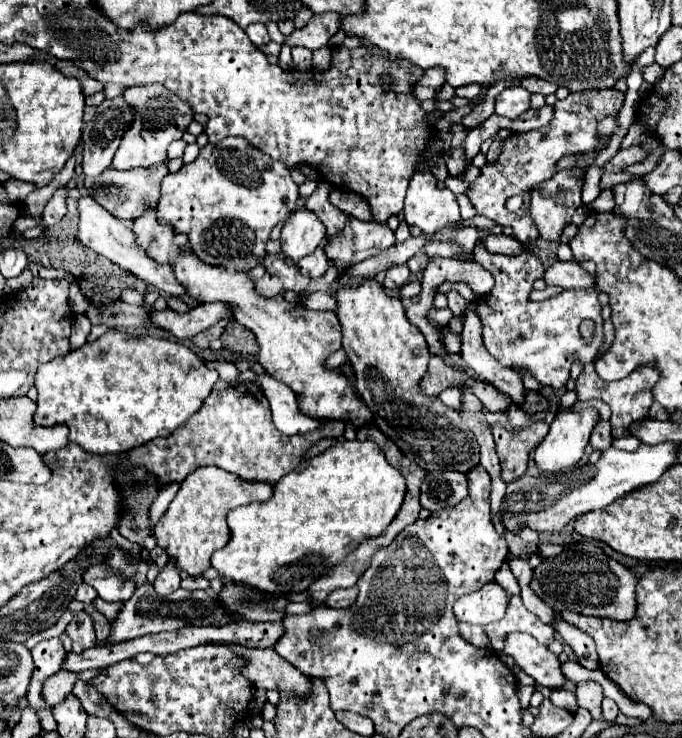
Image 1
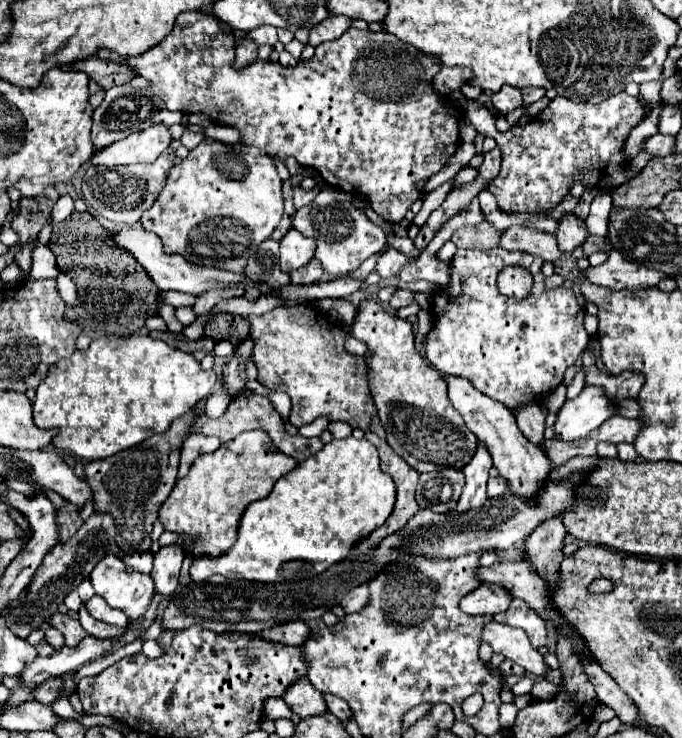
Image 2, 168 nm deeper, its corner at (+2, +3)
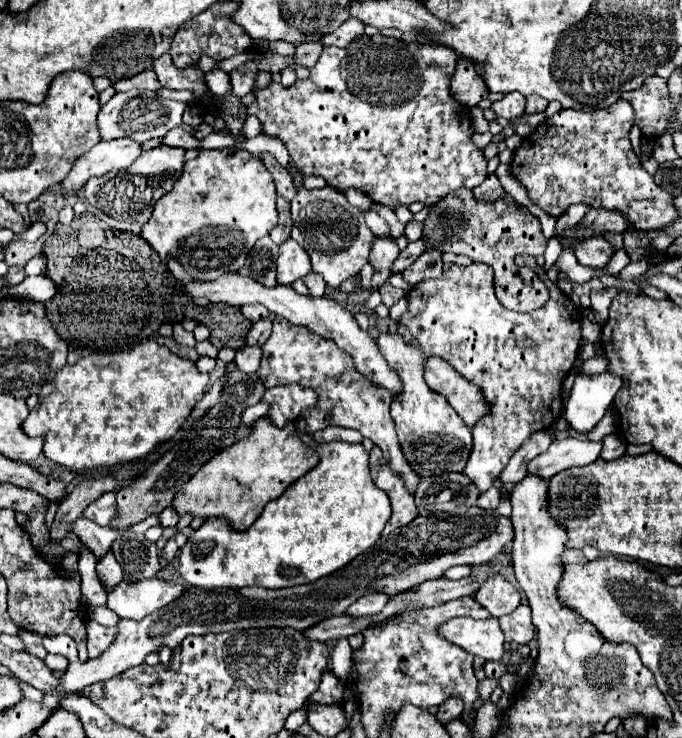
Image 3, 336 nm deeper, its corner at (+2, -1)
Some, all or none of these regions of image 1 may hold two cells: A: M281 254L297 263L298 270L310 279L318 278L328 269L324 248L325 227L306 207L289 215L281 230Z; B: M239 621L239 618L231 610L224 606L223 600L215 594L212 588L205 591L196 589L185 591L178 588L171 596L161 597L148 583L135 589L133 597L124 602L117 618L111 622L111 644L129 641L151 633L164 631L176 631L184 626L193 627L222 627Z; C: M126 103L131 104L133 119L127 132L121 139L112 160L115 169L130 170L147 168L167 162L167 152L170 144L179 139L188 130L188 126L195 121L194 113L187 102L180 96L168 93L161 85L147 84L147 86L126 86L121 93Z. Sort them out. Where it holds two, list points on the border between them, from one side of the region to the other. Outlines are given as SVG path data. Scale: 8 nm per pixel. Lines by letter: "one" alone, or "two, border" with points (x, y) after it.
A: two, border (323, 245), (319, 245), (311, 253), (303, 256), (296, 262)
B: one
C: one

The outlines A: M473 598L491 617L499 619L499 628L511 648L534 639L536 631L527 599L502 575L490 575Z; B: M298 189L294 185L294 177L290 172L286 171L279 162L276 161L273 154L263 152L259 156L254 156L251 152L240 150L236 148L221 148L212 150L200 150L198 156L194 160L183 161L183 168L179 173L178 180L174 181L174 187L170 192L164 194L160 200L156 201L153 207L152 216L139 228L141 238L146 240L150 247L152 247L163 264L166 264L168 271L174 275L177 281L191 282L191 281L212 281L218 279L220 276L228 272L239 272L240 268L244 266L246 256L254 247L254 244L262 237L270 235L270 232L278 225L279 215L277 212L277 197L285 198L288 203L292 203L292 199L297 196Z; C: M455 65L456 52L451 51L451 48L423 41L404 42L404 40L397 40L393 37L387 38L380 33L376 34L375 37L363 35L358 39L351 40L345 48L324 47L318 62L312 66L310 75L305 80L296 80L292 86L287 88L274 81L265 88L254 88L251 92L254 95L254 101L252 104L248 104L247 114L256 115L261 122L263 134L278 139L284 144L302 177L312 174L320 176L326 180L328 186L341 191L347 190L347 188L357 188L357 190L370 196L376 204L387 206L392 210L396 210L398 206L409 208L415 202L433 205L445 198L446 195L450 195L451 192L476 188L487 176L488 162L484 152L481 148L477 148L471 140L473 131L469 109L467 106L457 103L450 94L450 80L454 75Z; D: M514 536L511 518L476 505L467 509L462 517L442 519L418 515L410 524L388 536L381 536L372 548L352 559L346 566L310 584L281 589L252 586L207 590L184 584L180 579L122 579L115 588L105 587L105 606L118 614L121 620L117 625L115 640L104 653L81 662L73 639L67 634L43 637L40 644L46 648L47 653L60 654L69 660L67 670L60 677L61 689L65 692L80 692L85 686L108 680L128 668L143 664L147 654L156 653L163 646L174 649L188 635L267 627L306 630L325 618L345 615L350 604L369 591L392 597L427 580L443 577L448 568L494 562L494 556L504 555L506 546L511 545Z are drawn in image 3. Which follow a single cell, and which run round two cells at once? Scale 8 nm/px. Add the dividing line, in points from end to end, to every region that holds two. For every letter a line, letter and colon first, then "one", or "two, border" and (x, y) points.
A: two, border (524, 598), (512, 611), (498, 618)
B: two, border (258, 157), (273, 177), (277, 196)
C: one
D: two, border (185, 584), (184, 589), (174, 599), (148, 615), (138, 620), (121, 619)

